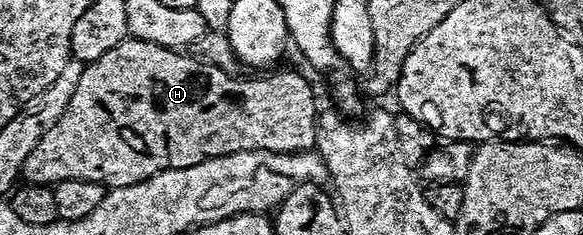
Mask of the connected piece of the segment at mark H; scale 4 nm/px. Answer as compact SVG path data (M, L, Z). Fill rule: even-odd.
M128 38L117 46L113 46L113 50L109 50L109 54L101 54L101 58L90 61L83 69L81 82L77 82L77 90L73 90L73 98L69 98L69 106L65 110L65 114L61 114L61 118L47 131L45 138L41 138L41 142L37 142L37 146L33 146L33 154L29 154L29 158L25 158L21 173L22 179L29 184L54 186L60 184L62 180L81 178L113 189L121 186L133 186L161 170L197 166L197 162L207 160L210 156L224 156L245 150L305 152L315 148L319 112L317 107L315 108L315 92L311 89L310 82L301 73L275 72L272 76L255 74L252 75L255 76L252 80L238 80L240 78L238 75L221 70L207 60L200 60L194 54L186 56L187 54L186 51L166 48L157 42Z

